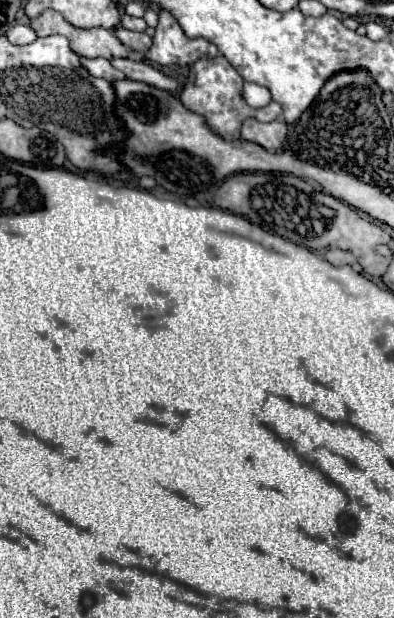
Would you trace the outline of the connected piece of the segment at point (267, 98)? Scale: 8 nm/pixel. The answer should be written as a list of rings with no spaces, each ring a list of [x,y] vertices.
[[[244,83],[244,99],[250,107],[264,107],[272,101],[272,95],[266,87],[260,87],[256,83]]]

